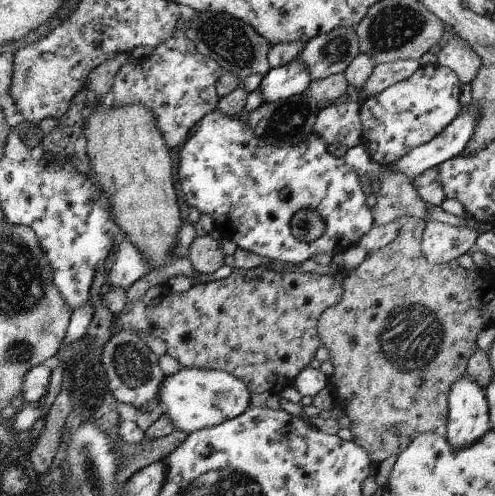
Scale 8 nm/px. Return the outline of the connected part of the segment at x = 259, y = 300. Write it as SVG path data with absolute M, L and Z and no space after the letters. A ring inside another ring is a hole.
M262 264L251 269L233 268L231 274L225 279L200 283L194 285L186 292L168 294L168 296L162 298L162 300L153 307L145 305L141 300L131 304L125 304L123 313L118 317L114 317L114 323L122 329L131 330L135 333L137 330L144 331L146 334L151 334L156 338L161 338L167 346L167 353L172 356L172 358L175 358L183 367L189 369L198 368L225 370L230 374L237 375L239 379L242 379L246 383L246 386L249 387L249 390L254 394L261 392L274 392L276 394L280 394L282 390L288 387L290 383L292 384L296 378L300 376L306 368L308 368L307 366L314 358L316 350L320 348L321 337L317 331L317 322L324 315L326 309L329 309L334 305L338 306L338 304L342 302L342 298L344 298L344 287L341 285L341 280L333 276L304 272L299 269L293 272L277 272L270 269L270 267L263 266L264 265Z

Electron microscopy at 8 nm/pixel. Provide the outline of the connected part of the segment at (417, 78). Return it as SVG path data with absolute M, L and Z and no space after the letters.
M418 67L409 79L360 101L361 144L375 163L392 165L411 150L437 137L461 114L460 93L464 83L448 67Z

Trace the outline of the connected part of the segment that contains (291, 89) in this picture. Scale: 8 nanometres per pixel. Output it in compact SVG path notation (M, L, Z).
M294 59L286 66L271 68L260 83L260 94L263 103L279 104L295 94L307 92L308 85L312 82L307 65L301 60Z

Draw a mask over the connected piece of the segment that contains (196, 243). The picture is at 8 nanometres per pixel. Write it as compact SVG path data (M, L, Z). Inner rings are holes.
M198 235L188 248L188 257L198 273L212 274L224 266L220 239L213 235Z

